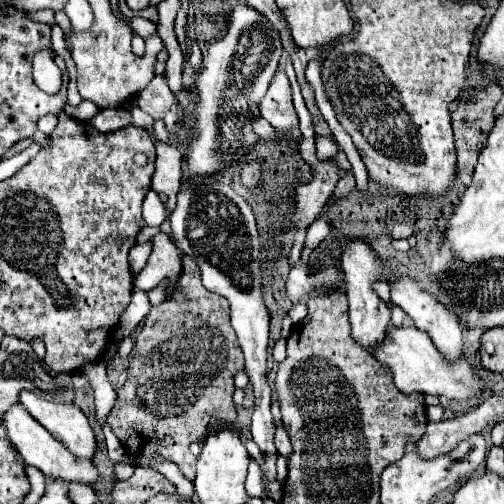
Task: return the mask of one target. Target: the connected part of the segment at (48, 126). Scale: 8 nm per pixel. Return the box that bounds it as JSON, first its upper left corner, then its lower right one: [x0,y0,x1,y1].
[37,114,57,134]

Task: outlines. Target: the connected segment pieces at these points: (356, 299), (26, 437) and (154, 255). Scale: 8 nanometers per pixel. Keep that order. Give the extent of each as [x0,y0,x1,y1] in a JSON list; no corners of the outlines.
[[341,240,391,354],[3,404,99,488],[135,232,181,290]]

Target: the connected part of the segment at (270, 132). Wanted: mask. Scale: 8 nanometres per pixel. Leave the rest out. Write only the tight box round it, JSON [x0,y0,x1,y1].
[253,118,275,138]

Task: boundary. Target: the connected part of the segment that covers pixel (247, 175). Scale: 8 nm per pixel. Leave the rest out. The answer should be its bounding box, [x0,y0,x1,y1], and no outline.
[239,162,261,190]

